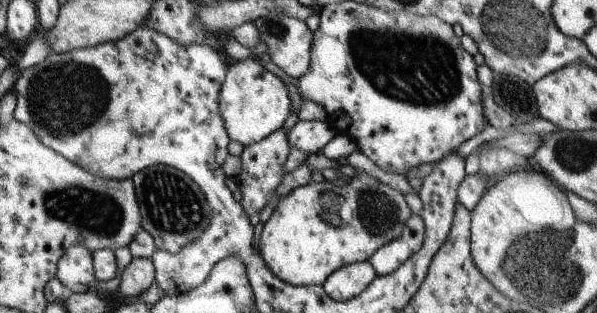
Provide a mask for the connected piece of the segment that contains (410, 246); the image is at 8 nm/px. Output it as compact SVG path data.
M414 212L402 228L401 234L390 243L379 247L368 261L377 275L389 274L422 247L424 238L423 219Z

